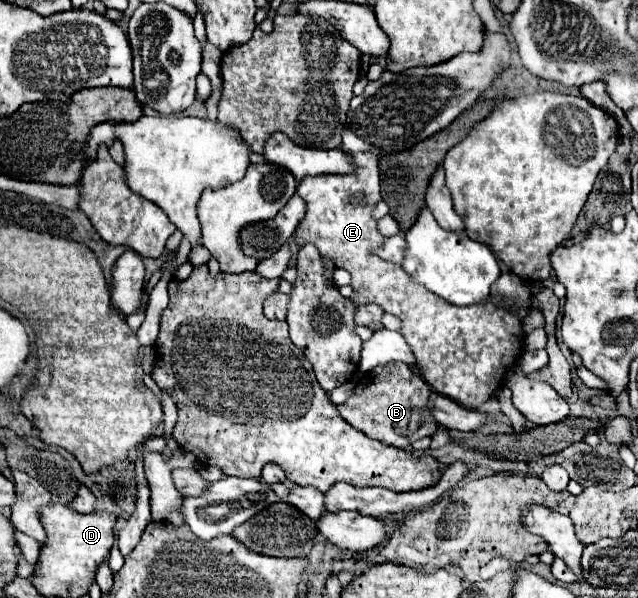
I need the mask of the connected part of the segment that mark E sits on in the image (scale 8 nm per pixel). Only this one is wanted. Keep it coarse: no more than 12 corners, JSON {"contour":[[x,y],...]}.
{"contour":[[378,158],[302,178],[302,248],[402,320],[430,388],[474,410],[524,350],[526,308],[458,308],[374,258]]}

